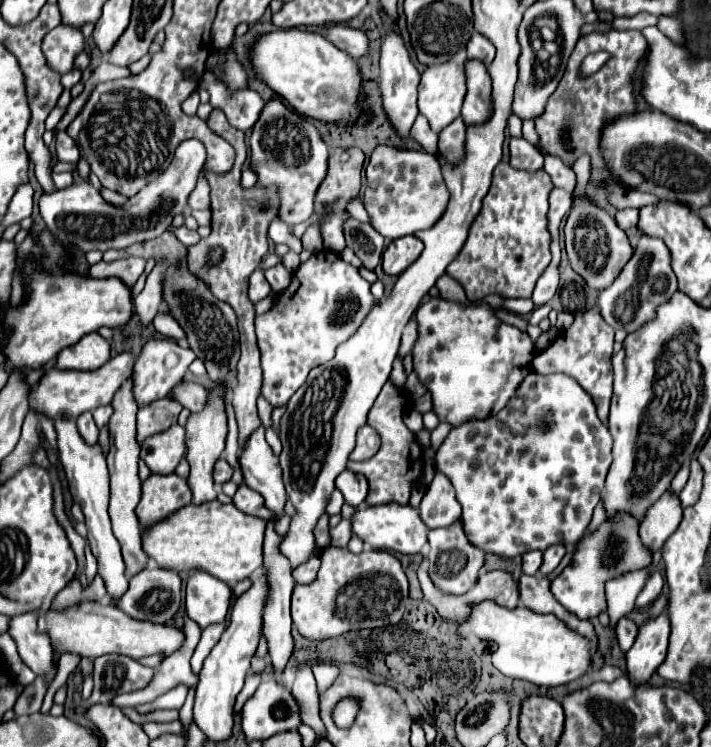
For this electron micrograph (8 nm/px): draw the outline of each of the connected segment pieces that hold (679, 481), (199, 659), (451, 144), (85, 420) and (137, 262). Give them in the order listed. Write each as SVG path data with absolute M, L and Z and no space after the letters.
M683 465L671 483L671 491L675 491L675 495L679 495L683 491L683 487L687 483L687 475L689 475L689 465Z
M219 623L210 625L202 631L200 641L190 660L192 671L195 674L202 669L204 660L219 641L225 628L226 623Z
M457 117L451 125L447 125L439 133L437 151L443 151L443 155L447 155L447 159L459 159L459 155L463 155L465 131L467 131L467 125L463 123L461 117Z
M83 413L83 415L79 415L79 417L77 417L77 427L79 427L81 437L83 437L89 445L95 445L95 443L97 443L99 429L97 429L97 425L95 425L91 413Z
M127 257L127 259L119 259L119 261L111 261L111 263L99 261L89 267L89 275L97 277L97 279L119 277L123 283L133 287L135 281L139 279L139 275L143 273L143 269L145 269L145 259Z

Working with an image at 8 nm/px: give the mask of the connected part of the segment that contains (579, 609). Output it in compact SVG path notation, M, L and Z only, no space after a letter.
M623 513L617 519L607 519L593 535L585 533L585 537L579 541L571 565L567 565L551 583L553 597L569 613L577 615L579 619L597 617L605 609L605 595L603 595L605 581L627 571L649 567L651 553L641 545L635 523L637 521L629 513Z

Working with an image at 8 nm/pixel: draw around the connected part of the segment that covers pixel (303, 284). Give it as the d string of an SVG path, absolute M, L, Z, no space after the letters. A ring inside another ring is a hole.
M319 251L309 257L309 261L301 263L293 273L293 279L287 289L275 295L273 307L255 319L257 345L261 351L261 369L263 369L263 397L273 407L283 407L291 395L305 383L309 371L321 363L327 363L335 357L335 349L345 343L355 331L361 327L363 319L369 315L375 299L369 291L371 283L365 281L359 271L341 261L341 257L333 251Z

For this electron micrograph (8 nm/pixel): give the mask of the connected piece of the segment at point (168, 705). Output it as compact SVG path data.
M177 685L175 689L167 691L165 695L157 697L155 701L136 706L136 710L143 715L158 709L181 709L181 705L185 703L185 697L187 697L187 687Z

